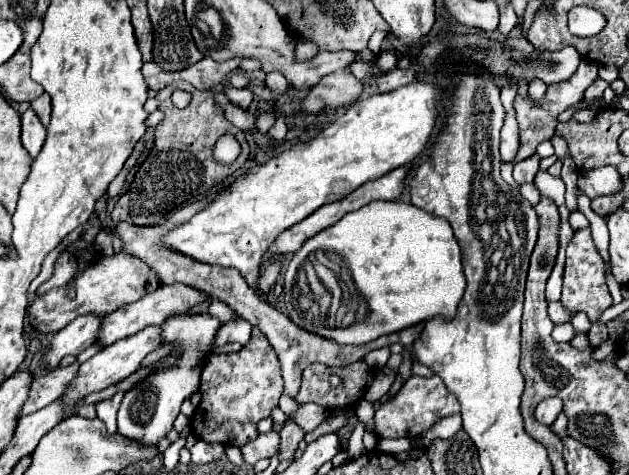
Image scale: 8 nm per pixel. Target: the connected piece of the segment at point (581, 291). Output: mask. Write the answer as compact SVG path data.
M590 228L578 230L566 250L566 270L564 270L564 286L562 286L562 300L560 302L568 310L572 310L574 314L586 312L592 322L592 334L596 336L596 340L592 340L592 342L602 344L602 332L606 334L606 330L596 320L608 306L612 306L612 296L610 296L608 286L604 282L604 262L592 242Z

